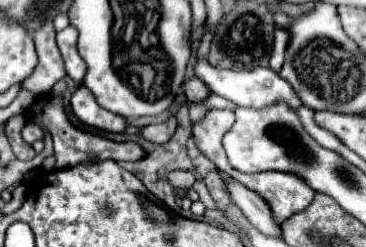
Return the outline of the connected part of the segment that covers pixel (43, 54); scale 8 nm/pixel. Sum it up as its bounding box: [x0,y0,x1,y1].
[22,20,66,96]

